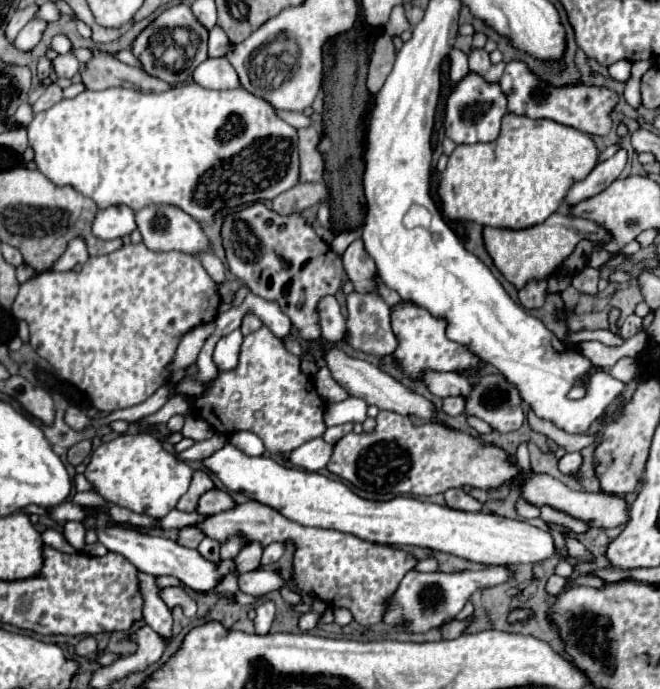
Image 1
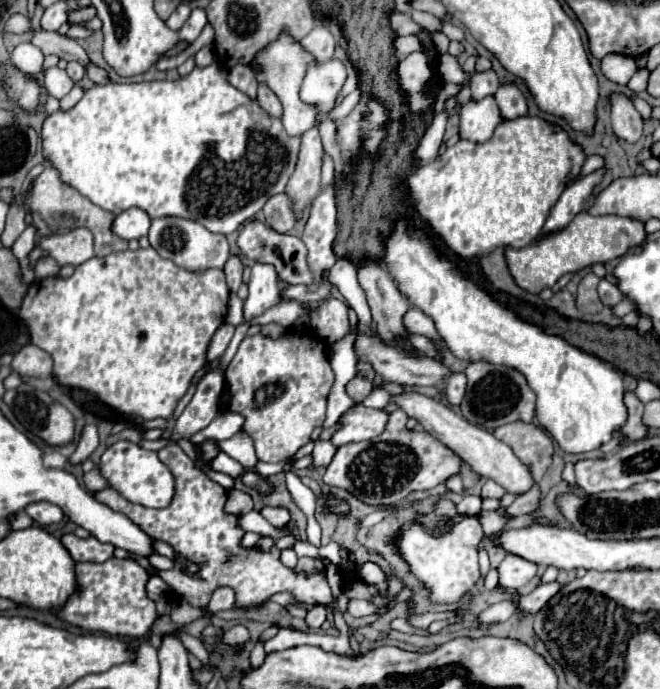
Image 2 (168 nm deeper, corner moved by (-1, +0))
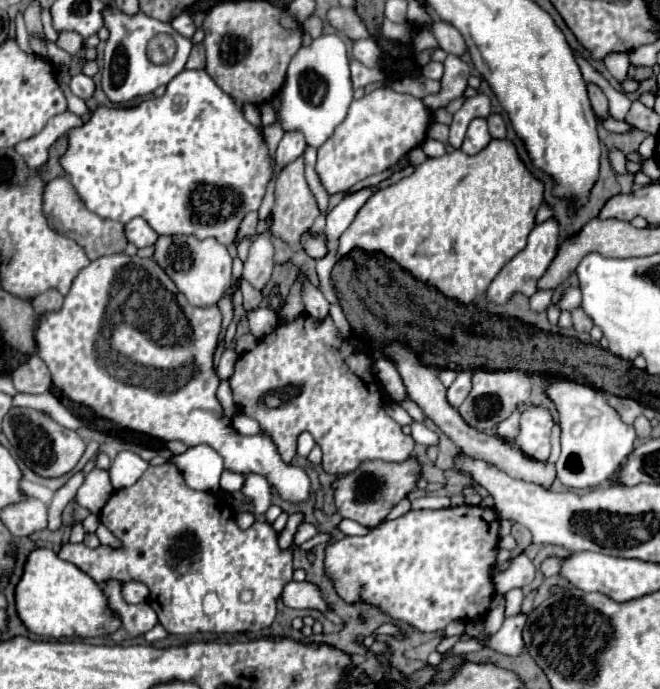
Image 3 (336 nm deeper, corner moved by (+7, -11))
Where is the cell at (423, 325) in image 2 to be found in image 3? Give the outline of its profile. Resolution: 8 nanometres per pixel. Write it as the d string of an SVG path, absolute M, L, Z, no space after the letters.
M476 370L472 374L472 390L470 390L468 398L462 402L462 406L458 408L458 412L472 428L492 436L496 432L498 424L504 418L508 418L514 408L518 408L520 404L526 404L530 400L530 388L532 388L532 380L524 372L518 372L518 370L496 370L496 372Z

